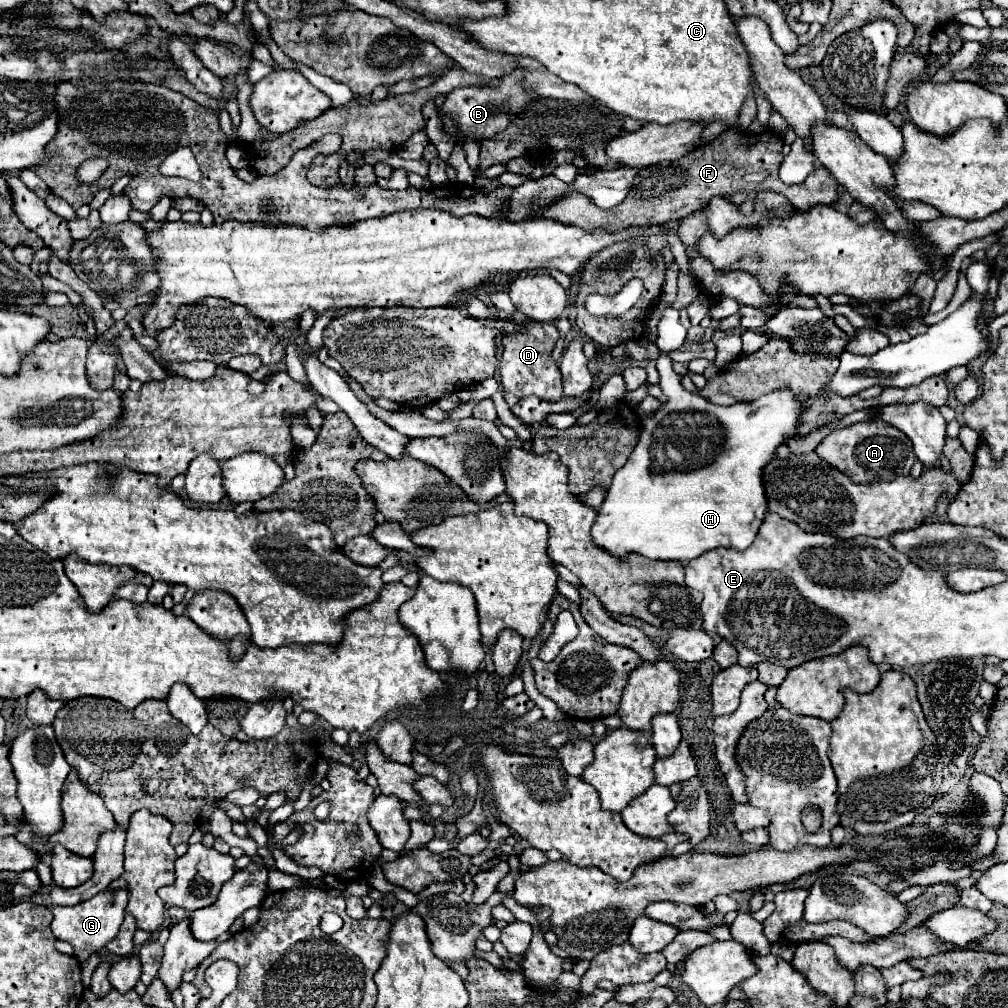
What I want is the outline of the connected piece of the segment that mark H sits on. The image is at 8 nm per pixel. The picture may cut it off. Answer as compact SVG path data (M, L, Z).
M660 300L654 310L662 312L656 344L664 352L656 358L656 366L660 372L660 388L668 396L668 402L644 420L642 434L634 452L630 454L628 462L614 474L604 504L598 508L598 516L592 526L592 542L598 548L606 548L608 554L620 560L626 560L628 554L636 552L656 560L688 562L720 546L744 550L756 538L756 532L766 514L762 468L774 458L776 448L788 436L796 434L802 400L784 388L762 396L756 402L716 406L702 396L686 392L678 382L678 374L674 374L672 360L666 352L682 346L688 330L680 322L680 312L670 308L664 300Z

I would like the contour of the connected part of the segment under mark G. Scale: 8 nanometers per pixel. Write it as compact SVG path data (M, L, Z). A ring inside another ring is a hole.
M104 890L76 906L52 906L52 914L54 914L52 932L58 940L70 942L74 946L74 958L86 962L94 952L102 950L110 940L116 938L120 924L124 920L126 900L128 900L126 890L116 890L116 892Z

